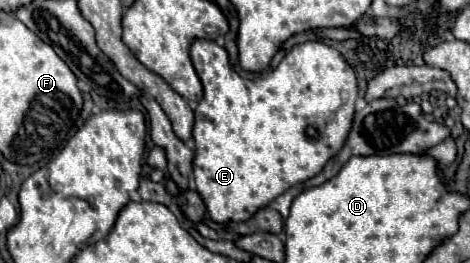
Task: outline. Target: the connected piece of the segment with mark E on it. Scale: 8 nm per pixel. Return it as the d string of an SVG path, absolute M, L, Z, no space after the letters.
M196 40L190 56L204 86L204 98L194 112L196 122L192 130L196 140L194 180L214 222L250 220L290 186L316 176L326 162L342 150L354 118L358 82L342 54L322 40L296 44L272 72L256 80L236 74L230 66L228 52L212 40Z

